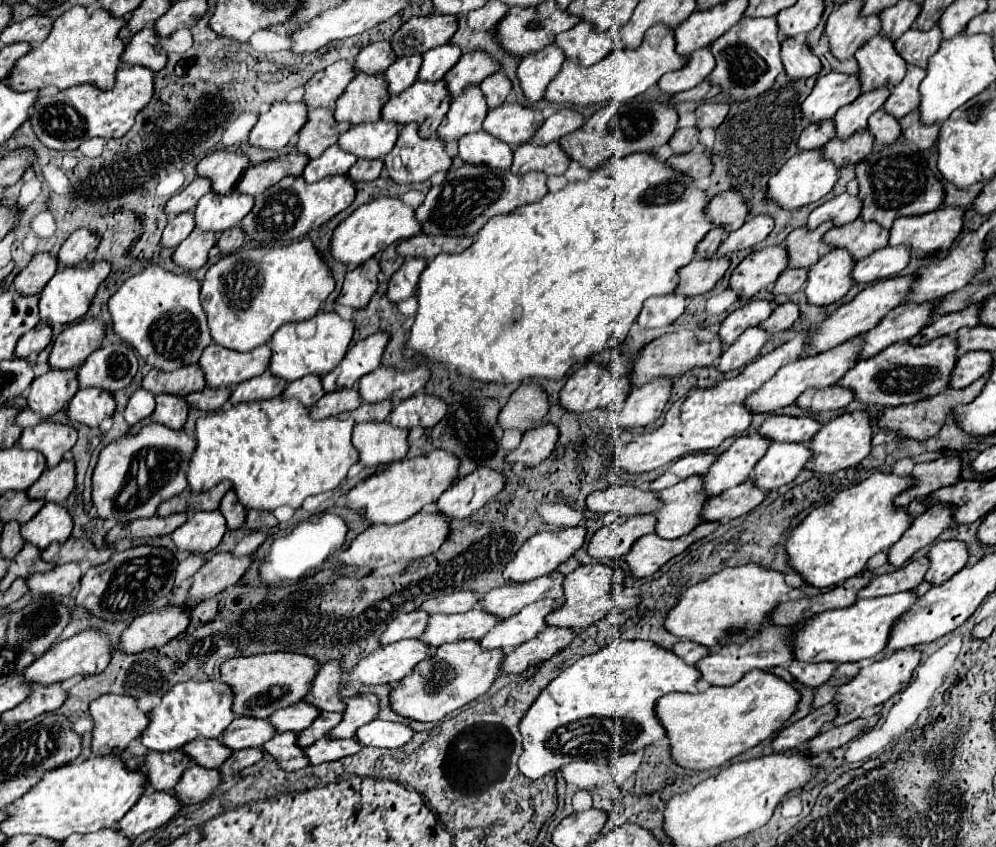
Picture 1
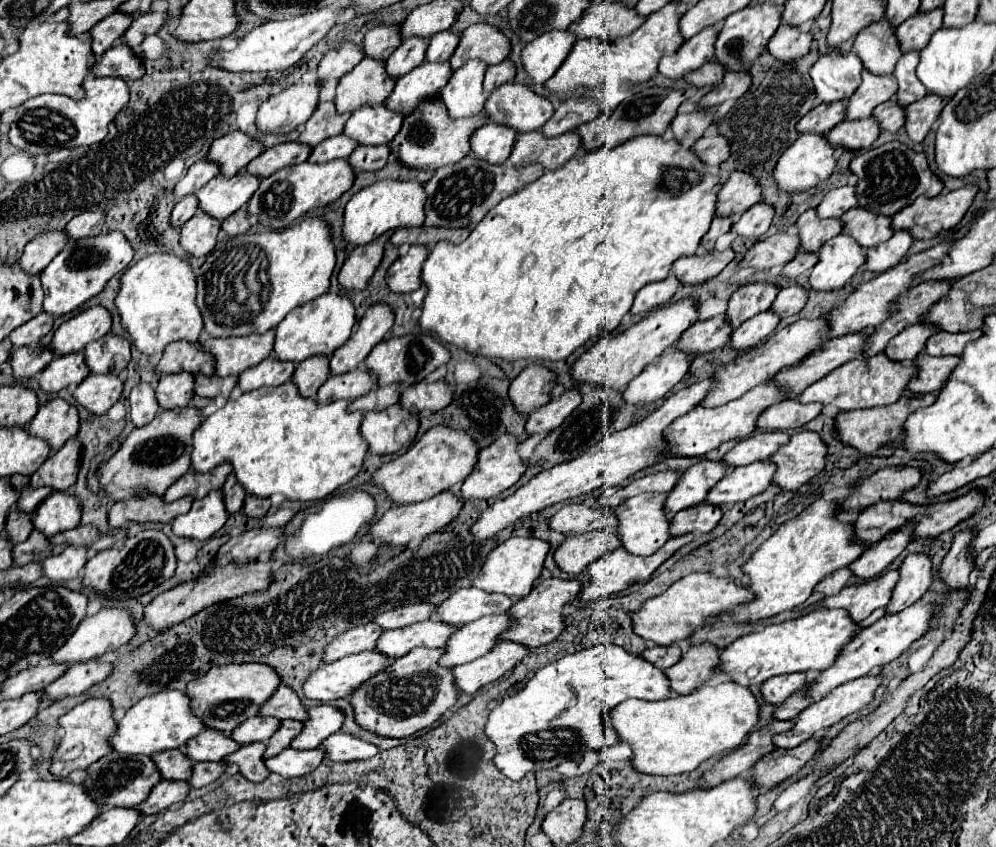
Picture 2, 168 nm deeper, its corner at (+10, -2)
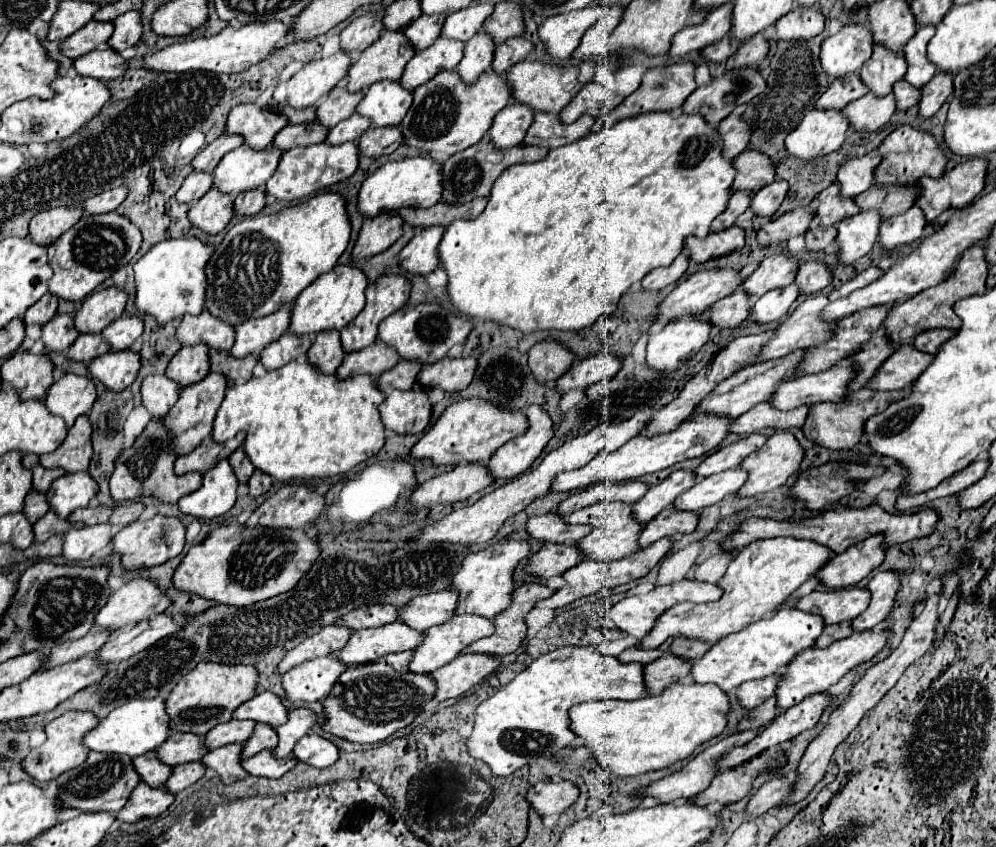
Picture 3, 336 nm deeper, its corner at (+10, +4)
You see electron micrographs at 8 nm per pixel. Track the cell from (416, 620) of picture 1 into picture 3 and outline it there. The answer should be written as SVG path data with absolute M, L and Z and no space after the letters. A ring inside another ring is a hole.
M344 625L324 627L320 633L308 637L296 649L288 651L288 657L284 657L284 661L280 663L280 673L286 673L288 669L292 669L304 661L324 657L324 655L334 655L334 653L342 651L346 647L350 635L352 635L352 629L344 627Z

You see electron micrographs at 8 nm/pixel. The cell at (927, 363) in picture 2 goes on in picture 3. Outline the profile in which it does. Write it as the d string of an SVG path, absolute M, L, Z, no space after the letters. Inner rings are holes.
M898 347L892 353L892 357L884 361L884 367L880 367L880 373L876 373L876 377L870 381L870 387L876 391L912 387L912 383L926 371L932 359L934 355L922 353L914 347Z

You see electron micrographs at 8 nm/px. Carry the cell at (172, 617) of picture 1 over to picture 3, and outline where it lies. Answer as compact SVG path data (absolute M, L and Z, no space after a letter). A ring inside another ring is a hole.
M240 523L222 525L212 531L200 545L194 545L188 555L182 559L178 569L174 571L172 583L178 591L192 593L216 603L226 605L252 605L256 601L270 599L274 595L286 593L296 587L296 583L308 573L312 563L316 561L320 547L314 539L310 539L304 531L290 531L290 529L248 529Z

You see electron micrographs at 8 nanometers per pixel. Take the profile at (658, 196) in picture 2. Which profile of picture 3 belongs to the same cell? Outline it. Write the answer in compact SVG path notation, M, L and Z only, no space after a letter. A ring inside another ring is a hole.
M656 111L656 113L648 113L648 115L646 115L646 113L644 113L644 115L638 115L638 117L632 117L632 119L622 119L620 123L616 123L616 125L612 125L612 127L608 127L608 129L602 129L600 133L590 133L590 135L586 135L582 141L576 141L576 143L572 143L572 145L564 145L562 149L550 151L548 157L542 159L542 161L538 161L538 163L520 163L520 165L508 167L508 169L498 177L498 181L494 183L494 189L492 189L492 195L490 195L490 199L488 199L486 209L484 209L476 219L472 219L472 221L454 221L452 225L448 225L446 231L444 231L444 237L442 237L440 245L438 245L440 267L448 273L446 293L448 293L450 301L452 301L452 305L454 305L456 311L458 311L460 315L464 315L464 317L494 321L494 323L498 323L498 325L504 325L504 327L510 327L510 329L522 331L522 333L532 333L532 331L578 331L578 329L584 329L584 327L596 323L602 315L614 313L614 311L616 311L616 305L618 305L618 301L620 301L620 297L632 287L632 283L642 281L644 275L650 273L650 271L656 269L656 267L668 267L668 265L680 255L682 245L684 245L684 239L690 237L690 235L694 235L694 237L706 237L706 235L708 235L708 229L710 229L710 223L726 209L726 203L728 203L728 199L730 199L730 195L732 195L732 193L730 193L730 185L732 185L732 181L734 181L734 173L736 173L736 171L734 171L732 163L730 163L728 159L722 157L720 151L722 151L720 135L716 133L714 127L710 127L708 123L704 123L704 119L702 119L700 115L678 115L678 117L674 117L672 113L662 113L662 111L658 113L658 111Z

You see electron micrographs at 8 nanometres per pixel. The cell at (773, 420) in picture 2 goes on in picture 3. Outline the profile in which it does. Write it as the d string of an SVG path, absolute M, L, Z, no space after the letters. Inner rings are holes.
M764 401L760 405L756 405L754 409L750 409L748 413L740 415L732 423L732 433L750 435L750 433L758 433L766 427L778 427L778 429L802 427L808 417L808 411L810 411L808 405L802 405L800 409L792 409L792 411L780 411L770 401Z

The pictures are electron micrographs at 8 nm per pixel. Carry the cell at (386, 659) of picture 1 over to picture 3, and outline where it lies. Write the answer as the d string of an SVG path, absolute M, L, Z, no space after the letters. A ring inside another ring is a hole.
M334 655L318 657L298 665L282 675L282 687L286 689L286 699L302 699L306 703L322 701L332 691L336 679L346 671L346 663L338 661Z

